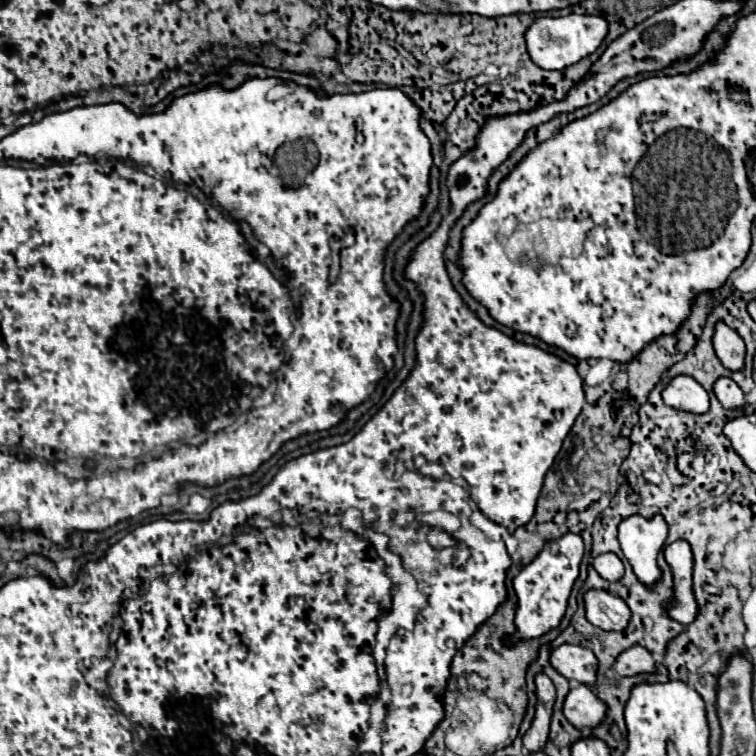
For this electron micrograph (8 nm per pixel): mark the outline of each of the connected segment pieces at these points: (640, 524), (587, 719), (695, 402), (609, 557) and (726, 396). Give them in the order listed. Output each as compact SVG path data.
M630 515L618 525L618 539L624 551L624 557L630 561L636 577L652 585L660 579L660 569L656 557L668 537L668 523L662 515L650 519L642 515Z
M578 683L568 691L562 711L574 727L586 729L586 727L596 727L604 719L606 705L592 693L590 687Z
M676 375L662 391L662 399L674 409L684 409L698 415L706 413L710 407L706 389L688 375Z
M602 553L592 561L594 569L598 571L600 577L608 579L608 581L618 581L624 575L624 565L620 561L618 555L614 553Z
M718 377L714 381L714 395L728 409L738 409L738 407L746 405L742 389L730 377Z

